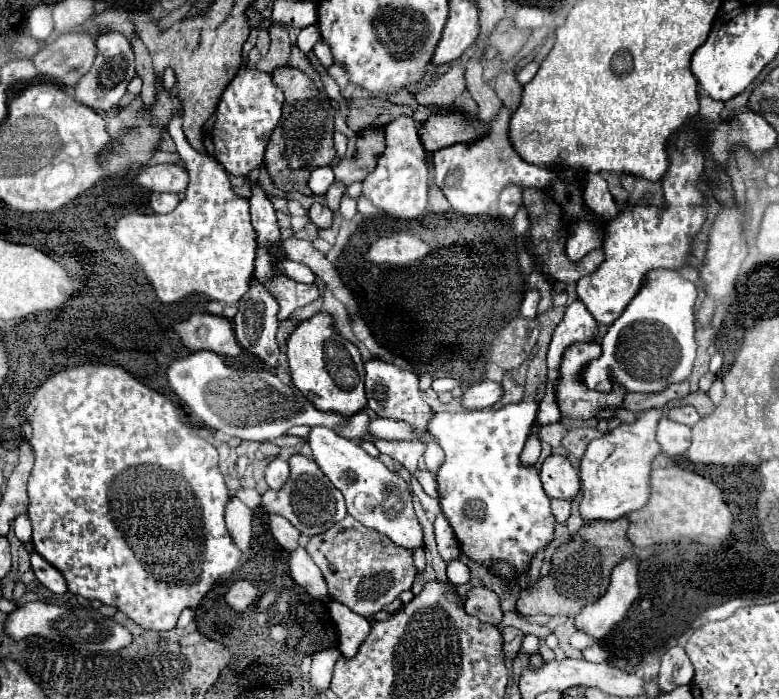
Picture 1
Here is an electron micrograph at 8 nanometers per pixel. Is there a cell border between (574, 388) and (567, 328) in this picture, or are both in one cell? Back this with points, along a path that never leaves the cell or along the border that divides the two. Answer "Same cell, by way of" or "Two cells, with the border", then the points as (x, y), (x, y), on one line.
Two cells, with the border (551, 386), (559, 377), (559, 366), (561, 366), (563, 352), (574, 343), (596, 341)

